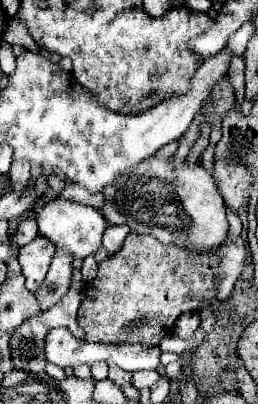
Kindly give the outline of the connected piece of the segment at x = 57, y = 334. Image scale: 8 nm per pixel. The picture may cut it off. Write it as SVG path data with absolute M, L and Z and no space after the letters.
M56 328L48 332L46 338L46 360L52 364L58 364L62 368L66 366L78 366L78 364L92 364L102 360L100 344L86 344L78 340L70 330Z

